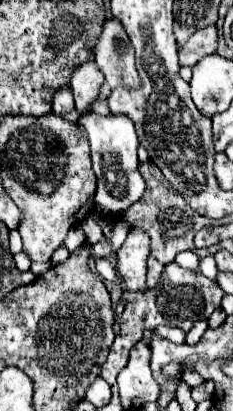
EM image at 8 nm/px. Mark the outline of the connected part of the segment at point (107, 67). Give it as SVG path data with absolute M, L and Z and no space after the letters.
M116 19L104 23L94 61L104 73L104 83L100 87L98 99L90 105L88 111L108 115L108 97L116 87L140 87L140 77L136 75L134 67L132 43L128 43L128 35L120 23L116 23Z

